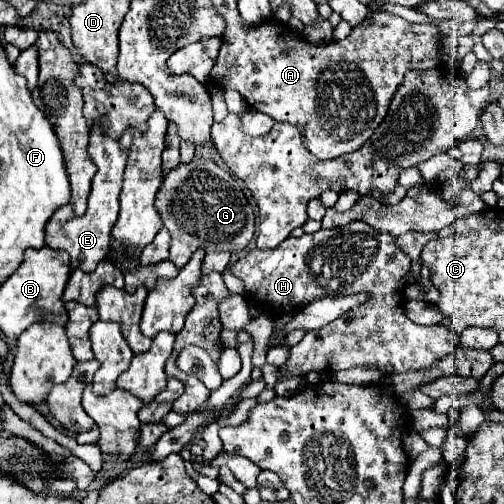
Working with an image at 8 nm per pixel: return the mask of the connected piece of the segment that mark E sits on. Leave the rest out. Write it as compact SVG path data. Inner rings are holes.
M94 123L92 133L90 133L90 157L96 163L98 171L92 183L92 191L88 195L88 209L82 217L74 215L72 205L68 203L66 207L60 207L54 211L50 221L46 223L46 245L64 249L70 255L70 265L80 267L82 271L94 271L98 261L106 259L108 247L110 247L110 231L118 219L118 195L122 187L122 173L126 167L128 151L120 147L120 141L110 137L100 129L98 123Z

